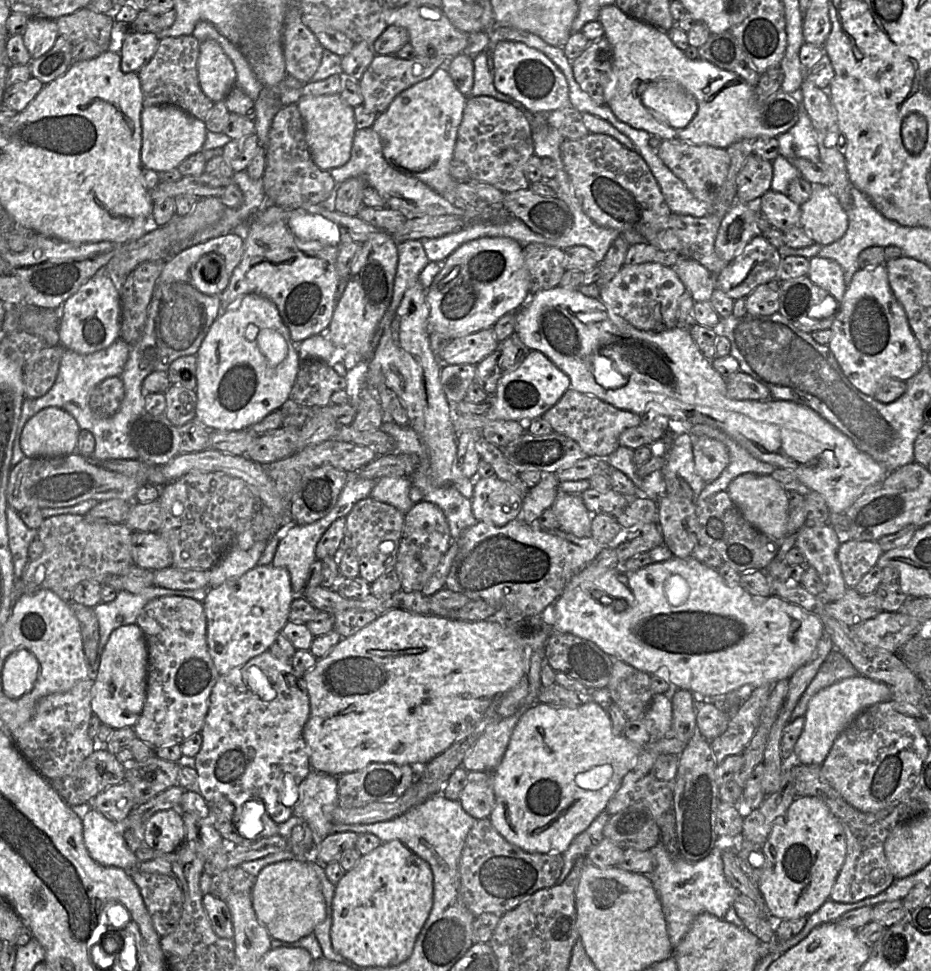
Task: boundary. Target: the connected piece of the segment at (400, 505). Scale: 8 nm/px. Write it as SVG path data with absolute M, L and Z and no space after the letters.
M382 477L377 480L370 497L406 514L414 506L409 497L411 487L410 477Z

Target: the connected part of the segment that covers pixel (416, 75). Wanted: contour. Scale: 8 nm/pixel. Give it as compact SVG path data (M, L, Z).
M375 54L372 62L359 80L360 90L363 96L363 105L369 111L381 114L385 111L393 99L405 89L429 78L439 67L446 66L452 57L444 56L416 56L412 59L401 59L394 54Z

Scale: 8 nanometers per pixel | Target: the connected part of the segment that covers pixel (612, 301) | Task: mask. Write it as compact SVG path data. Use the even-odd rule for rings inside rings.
M642 263L624 265L610 282L600 287L599 299L635 328L647 332L662 332L676 326L679 301L685 291L685 286L672 267L659 263Z

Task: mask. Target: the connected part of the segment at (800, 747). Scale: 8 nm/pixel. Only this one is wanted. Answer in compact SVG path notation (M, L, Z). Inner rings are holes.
M857 674L842 679L816 693L809 701L804 715L805 724L794 746L795 761L802 765L821 765L836 738L870 706L889 701L890 687L880 681Z

